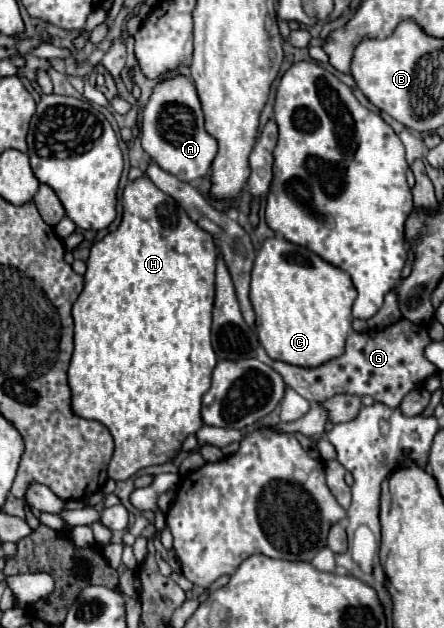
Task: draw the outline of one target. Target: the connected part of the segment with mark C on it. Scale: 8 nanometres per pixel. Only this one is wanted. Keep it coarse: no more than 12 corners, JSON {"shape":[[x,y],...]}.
{"shape":[[266,239],[250,301],[266,355],[314,369],[344,351],[352,279]]}

